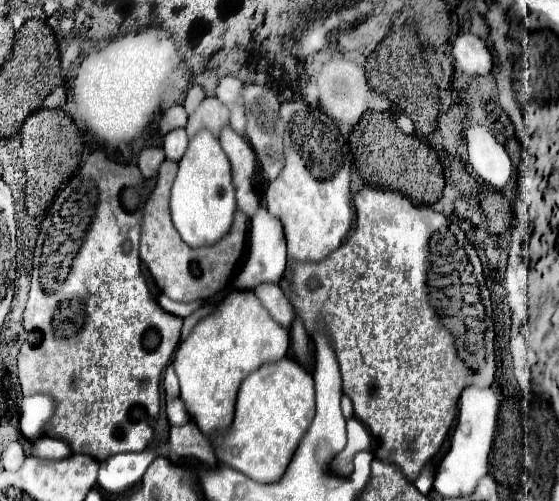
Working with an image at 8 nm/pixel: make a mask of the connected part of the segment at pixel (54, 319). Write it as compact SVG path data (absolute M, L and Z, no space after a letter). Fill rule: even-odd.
M100 189L100 205L96 205L96 217L92 217L92 225L88 225L88 233L84 233L84 245L80 245L80 253L76 253L76 261L72 261L72 273L68 273L68 281L64 281L64 267L66 265L56 265L56 261L64 261L62 257L56 257L56 253L34 253L32 255L32 285L30 285L30 297L24 309L24 329L26 331L38 331L42 333L42 339L38 345L32 345L28 341L22 343L20 355L18 355L18 379L24 395L34 395L34 393L52 393L56 399L56 415L52 417L46 433L50 437L62 439L70 445L72 453L82 453L88 455L96 461L104 461L110 455L116 453L128 453L128 451L144 451L152 439L154 439L154 429L152 423L156 421L160 413L160 377L166 365L170 363L170 357L180 341L180 329L182 329L182 317L176 317L172 313L166 313L160 309L156 299L152 297L146 277L142 275L142 263L138 257L138 245L140 245L140 229L142 229L142 209L136 209L134 213L124 211L120 203L120 193L112 193L112 189Z

